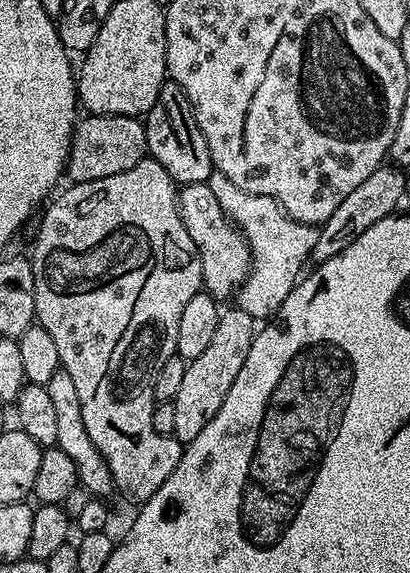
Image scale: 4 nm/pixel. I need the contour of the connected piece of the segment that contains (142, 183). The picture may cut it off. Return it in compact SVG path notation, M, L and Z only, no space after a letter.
M145 159L122 175L110 175L106 179L93 181L78 181L67 187L69 189L65 193L57 192L47 202L43 210L44 218L38 221L36 236L31 242L33 245L30 260L34 271L34 295L36 296L35 320L43 329L50 331L50 339L54 339L58 347L61 366L68 372L70 379L74 379L74 388L78 391L78 403L82 403L82 423L86 425L86 435L90 435L90 443L94 443L102 459L106 459L106 467L110 467L112 472L115 492L121 493L128 501L143 503L150 499L150 495L154 495L154 491L158 491L158 487L162 487L162 483L166 483L166 479L170 479L170 471L178 467L178 459L182 452L181 442L175 437L154 431L152 422L154 379L162 363L166 363L166 359L170 359L176 352L178 322L182 320L182 311L186 303L190 303L190 299L194 299L194 295L201 292L204 272L200 266L200 252L194 247L194 239L190 239L190 231L186 231L180 218L178 186L166 171L166 167L162 167L162 163Z

